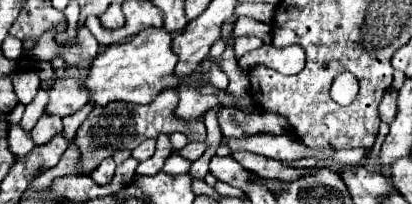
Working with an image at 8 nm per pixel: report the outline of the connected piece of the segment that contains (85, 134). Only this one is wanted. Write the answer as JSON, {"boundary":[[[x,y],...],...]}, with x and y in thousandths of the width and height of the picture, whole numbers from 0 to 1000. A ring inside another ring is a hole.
{"boundary":[[[405,436],[391,466],[381,466],[362,515],[328,515],[328,505],[265,505],[260,525],[231,525],[216,574],[201,593],[201,613],[192,623],[192,652],[182,662],[177,701],[187,711],[192,750],[197,750],[197,858],[216,858],[231,819],[240,819],[240,799],[260,770],[274,770],[279,740],[289,730],[313,730],[323,740],[347,681],[381,681],[391,652],[410,662],[425,642],[439,652],[473,652],[473,642],[493,642],[493,593],[473,593],[473,603],[444,603],[444,583],[430,583],[420,564],[430,505],[430,446],[425,436]]]}

